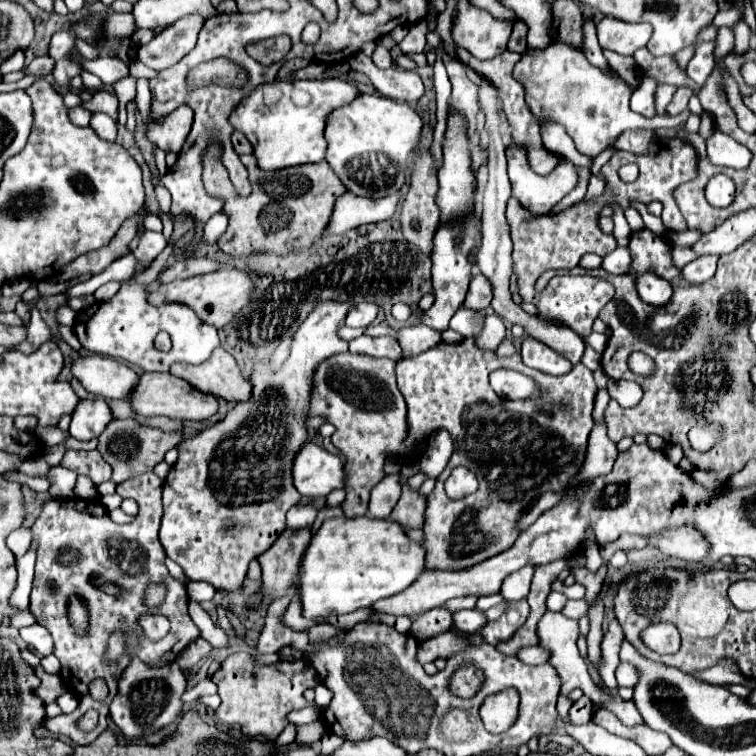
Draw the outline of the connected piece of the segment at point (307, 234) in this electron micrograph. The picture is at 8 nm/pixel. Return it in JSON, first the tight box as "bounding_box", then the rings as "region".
{"bounding_box":[203,151,347,257],"region":[[[209,151],[203,159],[205,191],[215,199],[223,199],[221,211],[229,219],[227,233],[219,239],[219,249],[233,257],[249,257],[253,253],[299,253],[315,245],[331,221],[335,201],[347,191],[335,171],[321,161],[281,169],[273,175],[269,171],[261,171],[253,155],[243,155],[241,161],[247,167],[249,181],[253,185],[253,193],[249,197],[239,197],[235,193],[235,187],[231,185],[231,179],[217,157],[217,151]]]}

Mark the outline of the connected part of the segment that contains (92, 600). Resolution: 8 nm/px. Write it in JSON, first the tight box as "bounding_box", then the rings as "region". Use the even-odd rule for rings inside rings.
{"bounding_box":[29,471,199,745],"region":[[[153,471],[141,473],[141,477],[131,477],[123,483],[119,483],[119,495],[131,497],[139,505],[139,513],[137,513],[135,521],[127,523],[127,525],[113,523],[107,515],[107,509],[101,509],[101,503],[97,503],[93,499],[81,501],[79,497],[73,497],[69,501],[59,501],[59,499],[47,501],[45,509],[41,511],[41,515],[33,527],[35,535],[39,539],[39,549],[37,549],[35,581],[33,581],[29,609],[37,617],[39,625],[43,625],[51,633],[53,643],[55,643],[55,657],[61,661],[59,675],[61,675],[63,683],[79,697],[79,707],[71,715],[67,715],[67,719],[69,719],[67,723],[65,723],[65,715],[59,715],[55,719],[45,719],[43,727],[49,729],[53,735],[71,737],[71,741],[77,745],[87,745],[87,743],[95,741],[99,737],[99,733],[103,733],[99,729],[107,729],[105,725],[107,725],[109,703],[115,697],[118,680],[123,669],[131,663],[131,656],[127,654],[122,655],[116,661],[109,661],[106,658],[109,633],[113,629],[119,627],[119,629],[127,631],[127,637],[131,641],[135,641],[135,655],[143,663],[147,663],[149,667],[159,667],[159,665],[171,663],[191,641],[195,641],[199,637],[199,629],[195,627],[195,623],[191,621],[191,617],[187,613],[189,597],[185,591],[185,583],[171,579],[171,575],[165,567],[167,555],[165,555],[165,549],[157,537],[161,515],[163,515],[161,485],[163,485],[163,479],[159,479]],[[65,503],[87,503],[87,513],[85,513],[85,507],[83,507],[83,511],[59,507]],[[111,549],[115,549],[115,557],[111,555]],[[95,577],[99,577],[101,581],[111,581],[111,583],[119,585],[121,595],[113,597],[113,595],[105,593],[103,589],[99,589],[93,583]],[[149,583],[165,583],[169,587],[163,605],[157,609],[147,609],[141,601],[143,589]],[[73,595],[81,597],[87,603],[89,627],[87,627],[85,635],[77,635],[77,631],[69,619],[69,599]],[[145,613],[165,615],[169,619],[171,629],[169,629],[167,637],[163,637],[159,641],[151,641],[151,639],[147,639],[147,635],[143,635],[143,629],[137,625],[137,619]],[[175,643],[179,643],[179,647],[175,647]],[[99,677],[105,679],[109,685],[109,695],[103,701],[91,699],[89,691],[87,691],[87,685]],[[91,707],[99,711],[99,725],[93,731],[83,733],[75,727],[73,721],[77,717],[81,717]]]}

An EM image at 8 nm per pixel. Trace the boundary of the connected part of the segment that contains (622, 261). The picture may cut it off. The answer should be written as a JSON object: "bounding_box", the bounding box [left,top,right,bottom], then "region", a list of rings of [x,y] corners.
{"bounding_box":[601,247,631,275],"region":[[[617,247],[615,251],[607,253],[603,257],[603,263],[601,267],[611,273],[611,275],[623,275],[629,271],[629,263],[631,263],[631,257],[629,257],[629,249],[627,247]]]}

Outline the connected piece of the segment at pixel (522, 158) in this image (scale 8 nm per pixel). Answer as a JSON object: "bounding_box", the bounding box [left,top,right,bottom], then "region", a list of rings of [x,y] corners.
{"bounding_box":[507,145,579,215],"region":[[[511,145],[507,147],[507,161],[509,161],[509,181],[511,181],[511,187],[513,187],[513,197],[517,197],[523,207],[531,209],[535,215],[543,215],[543,213],[549,213],[565,195],[569,195],[577,183],[579,183],[579,175],[577,175],[577,169],[571,161],[567,161],[563,155],[555,153],[559,157],[559,165],[547,173],[547,177],[539,177],[539,173],[535,173],[531,169],[531,165],[527,165],[527,149],[517,149],[517,145]]]}

